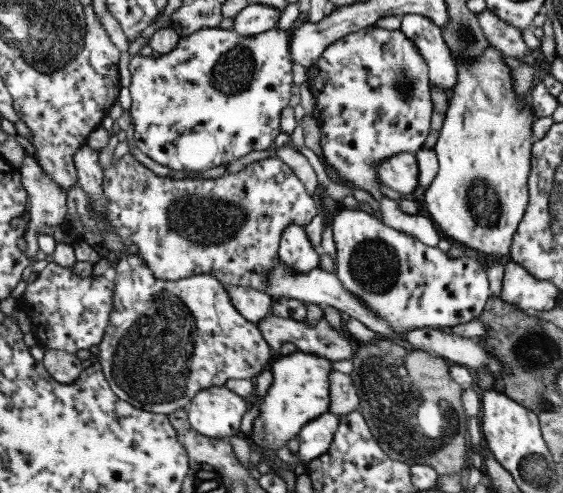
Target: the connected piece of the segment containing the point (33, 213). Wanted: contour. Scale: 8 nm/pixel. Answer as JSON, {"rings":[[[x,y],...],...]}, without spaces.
{"rings":[[[31,154],[23,158],[20,172],[21,186],[26,190],[27,196],[27,227],[24,235],[26,250],[24,255],[31,258],[37,252],[36,236],[37,228],[46,224],[56,226],[63,224],[67,207],[65,199],[67,190],[62,190],[55,181],[44,174]]]}

